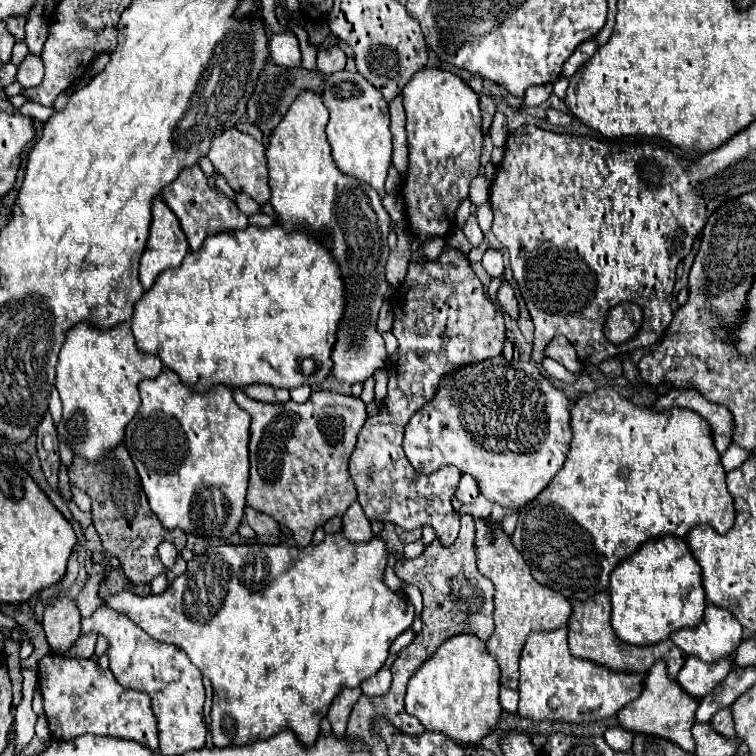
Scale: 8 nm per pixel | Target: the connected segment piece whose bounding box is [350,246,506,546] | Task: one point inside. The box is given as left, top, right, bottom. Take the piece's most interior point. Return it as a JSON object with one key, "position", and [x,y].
{"position":[442,319]}

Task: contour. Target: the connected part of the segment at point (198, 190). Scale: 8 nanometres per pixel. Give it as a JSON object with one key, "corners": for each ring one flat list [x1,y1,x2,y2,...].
{"corners":[[198,164,186,166,178,174,178,178,162,190,162,200,180,220,180,226,188,238,190,250,198,250,202,246,202,242,212,234,230,232,230,230,244,230,248,226,248,218,244,216,244,212,240,212,236,208,234,200,230,200,222,190,212,188,208,184,208,176,200,170]]}

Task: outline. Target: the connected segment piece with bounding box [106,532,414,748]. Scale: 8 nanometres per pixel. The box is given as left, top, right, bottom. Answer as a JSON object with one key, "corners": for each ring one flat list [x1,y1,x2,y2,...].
{"corners":[[342,532,324,538,322,544,314,546,306,546,306,548,294,548,294,546,286,546,286,544,278,544,278,546,270,546,270,544,248,544,248,546,216,546,206,550,204,554,194,556,188,562,188,568,182,576,178,576,170,588,160,594,160,596,146,596,140,598,130,590,124,590,118,596,110,596,106,598,108,606,126,614,134,624,138,624,146,634,150,634,152,638,160,640,160,642,168,642,174,644,176,648,180,648,194,666,198,666,198,670,210,680,212,688,214,688,214,702,212,702,212,712,210,712,210,734,212,734,212,742,218,748,226,748,226,746,246,746,246,744,254,744,258,740,268,740,270,736,282,732,282,730,292,730,298,738,300,744,310,746,316,742,318,734,320,734,320,722,326,716,326,706,332,704,332,700,336,698,338,692,346,688,356,688,362,684,362,680,374,676,386,662,388,658,388,650,390,644,396,640,396,636,400,636,404,630,408,630,412,626,414,620,414,606,410,606,408,602,402,602,400,598,350,598,350,582,364,594,370,596,378,596,384,592,384,584,382,584,382,574,386,569,386,543,380,538,374,538,372,542,366,544,354,544,350,546,350,542,342,536]]}

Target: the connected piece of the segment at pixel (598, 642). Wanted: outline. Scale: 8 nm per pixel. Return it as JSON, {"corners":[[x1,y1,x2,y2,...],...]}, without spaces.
{"corners":[[600,592,592,598,588,598,586,602,572,602,574,610,572,616,568,620,568,642,570,642,570,652,576,658,582,660,590,660,598,666,604,666,612,672,632,672,632,674,646,674,654,662,662,660,668,666,668,676,676,678,678,672,682,670,684,662,686,662,686,654,680,652,680,648,676,648,676,644,672,644,672,640,664,640,660,644,654,644,650,648,636,648,630,644,624,644,612,630,610,626,610,594,608,592]]}

